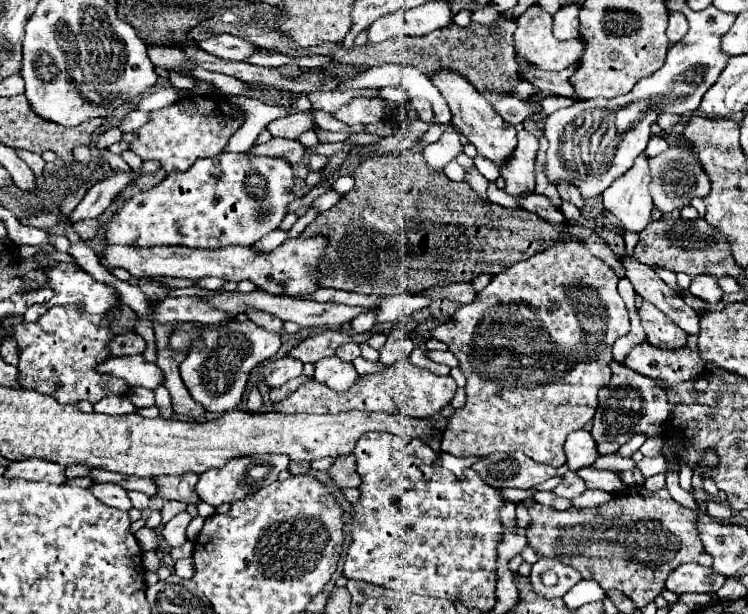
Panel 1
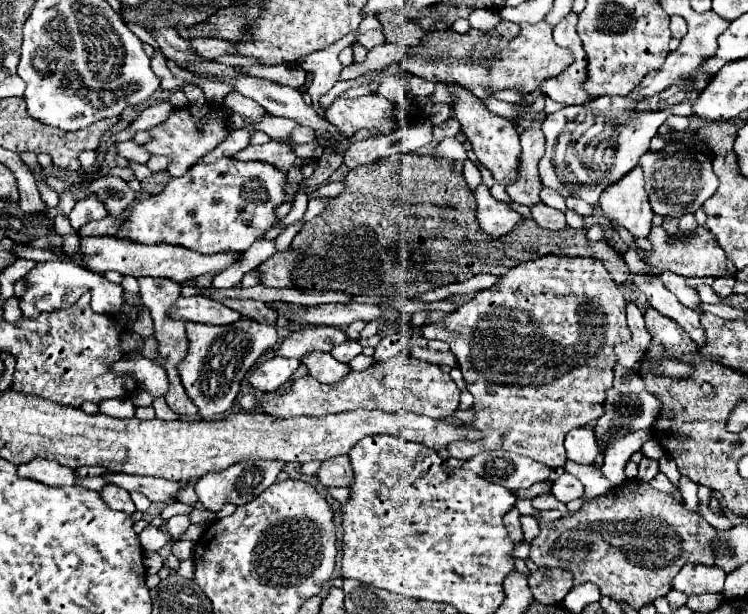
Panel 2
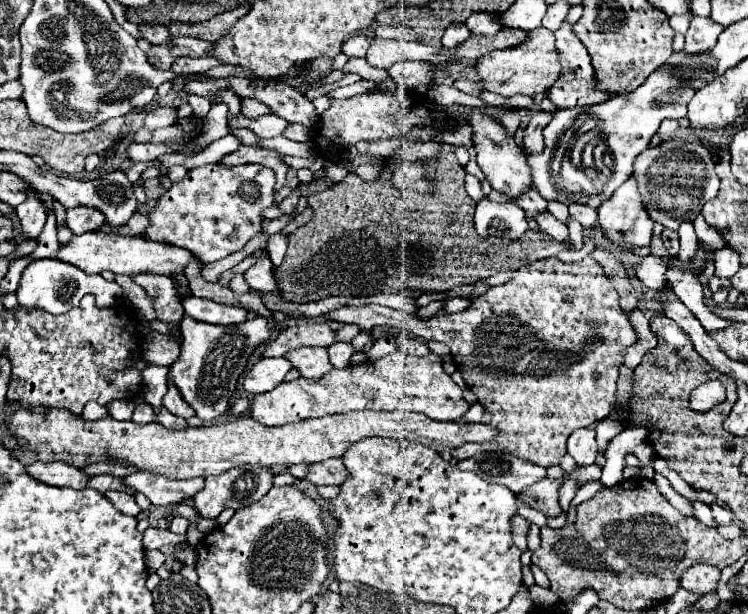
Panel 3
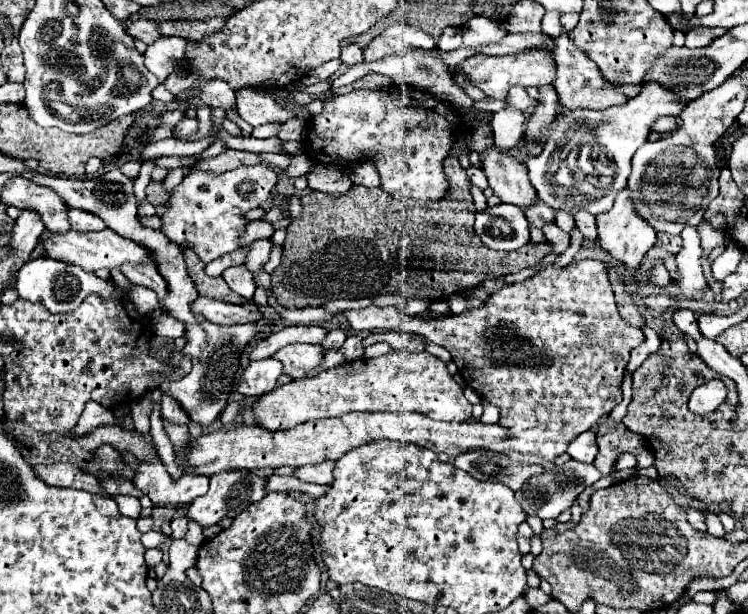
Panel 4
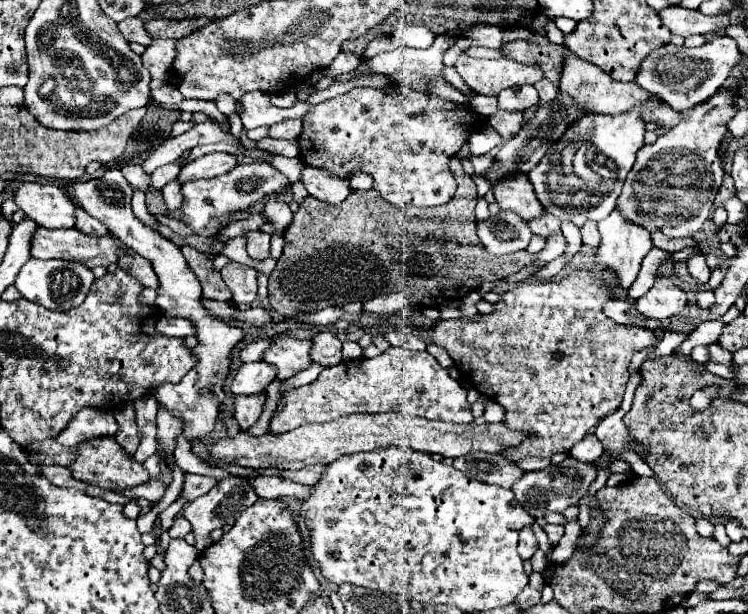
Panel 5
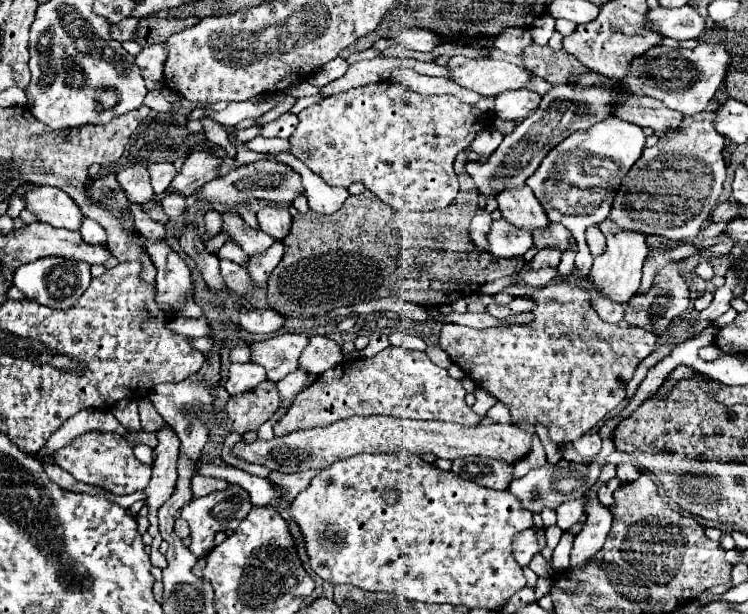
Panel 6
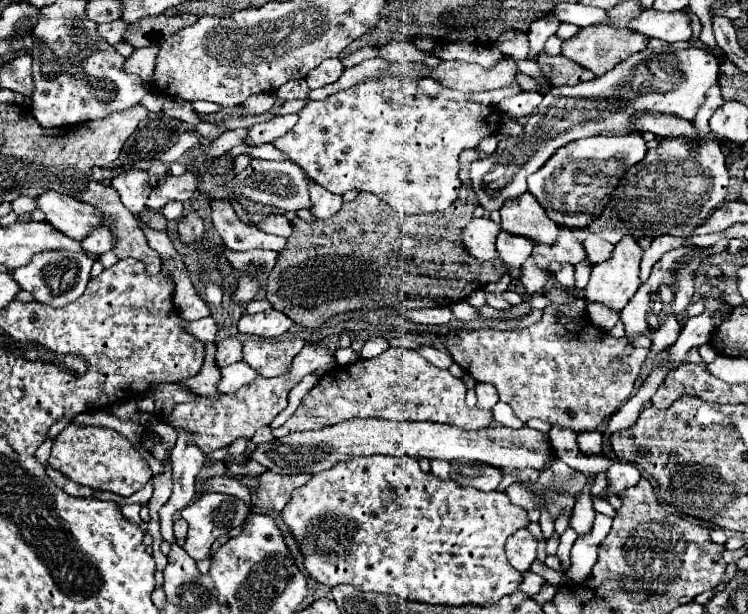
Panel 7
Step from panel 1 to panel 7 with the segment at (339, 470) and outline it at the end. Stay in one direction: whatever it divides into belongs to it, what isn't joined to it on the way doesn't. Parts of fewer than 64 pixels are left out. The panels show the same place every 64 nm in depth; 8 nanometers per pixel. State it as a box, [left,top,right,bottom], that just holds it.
[254,472,310,510]

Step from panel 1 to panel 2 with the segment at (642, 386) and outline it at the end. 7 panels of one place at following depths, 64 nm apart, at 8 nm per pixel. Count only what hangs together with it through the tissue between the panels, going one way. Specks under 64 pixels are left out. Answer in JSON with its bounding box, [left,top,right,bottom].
[596,366,660,452]

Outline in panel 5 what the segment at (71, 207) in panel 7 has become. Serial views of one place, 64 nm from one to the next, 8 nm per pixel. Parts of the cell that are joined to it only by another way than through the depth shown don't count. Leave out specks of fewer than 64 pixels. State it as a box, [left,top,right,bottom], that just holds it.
[12,182,76,230]

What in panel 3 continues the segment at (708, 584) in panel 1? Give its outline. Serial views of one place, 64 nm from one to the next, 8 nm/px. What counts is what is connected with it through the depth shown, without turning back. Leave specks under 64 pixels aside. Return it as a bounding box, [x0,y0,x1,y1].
[680,564,720,594]

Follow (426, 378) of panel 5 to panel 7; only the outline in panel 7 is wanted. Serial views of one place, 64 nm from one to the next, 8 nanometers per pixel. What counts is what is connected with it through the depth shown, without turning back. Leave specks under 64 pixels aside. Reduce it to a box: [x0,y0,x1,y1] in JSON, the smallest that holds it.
[272,348,492,438]

